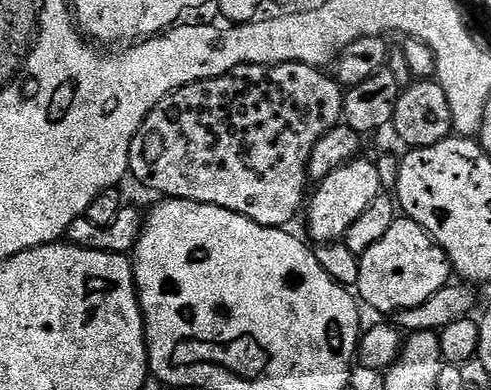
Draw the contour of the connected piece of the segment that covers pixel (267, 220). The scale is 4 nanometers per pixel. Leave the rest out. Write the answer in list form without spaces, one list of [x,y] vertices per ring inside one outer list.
[[[288,62],[287,64],[279,64],[278,66],[237,66],[229,74],[224,74],[218,78],[204,78],[201,82],[192,82],[187,84],[183,88],[173,91],[173,93],[167,95],[167,97],[162,98],[160,102],[157,103],[157,107],[148,114],[148,116],[143,120],[143,124],[137,130],[137,135],[133,137],[133,143],[131,144],[131,152],[129,153],[129,174],[132,177],[137,177],[143,185],[149,190],[154,190],[155,193],[161,194],[157,196],[164,196],[165,198],[182,198],[183,200],[195,200],[196,202],[202,202],[203,204],[211,204],[212,206],[218,206],[219,208],[227,208],[231,212],[235,212],[239,216],[247,216],[251,220],[255,220],[255,224],[260,226],[276,226],[278,228],[288,227],[289,221],[296,216],[297,213],[302,213],[303,207],[307,202],[307,190],[305,194],[305,182],[310,181],[309,177],[309,161],[311,160],[311,152],[315,148],[315,144],[319,144],[319,140],[323,137],[326,130],[330,130],[331,127],[338,125],[343,118],[343,90],[339,85],[336,77],[327,75],[328,73],[322,72],[316,66],[308,66],[307,64],[299,64],[298,62]]]

